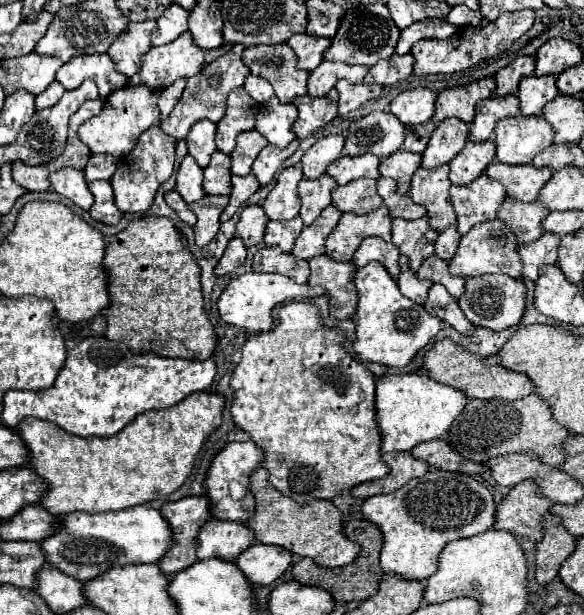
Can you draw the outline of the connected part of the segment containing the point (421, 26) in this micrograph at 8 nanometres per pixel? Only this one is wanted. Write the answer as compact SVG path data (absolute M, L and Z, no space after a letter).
M428 18L428 20L416 22L408 26L404 32L400 32L396 52L408 54L412 44L416 44L418 40L444 40L444 38L450 38L454 32L456 32L456 26L440 18Z

